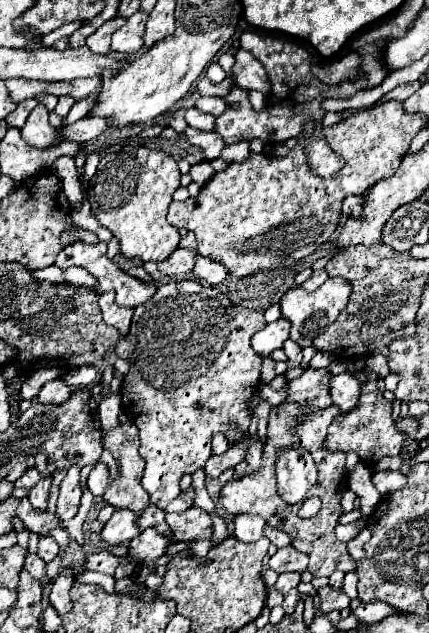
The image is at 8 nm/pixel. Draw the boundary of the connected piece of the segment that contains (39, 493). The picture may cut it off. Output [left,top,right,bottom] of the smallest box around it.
[28,461,54,509]

